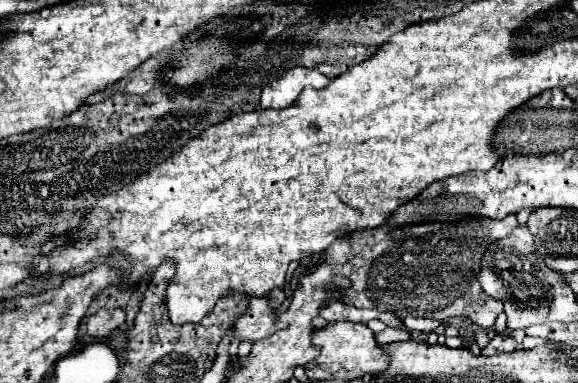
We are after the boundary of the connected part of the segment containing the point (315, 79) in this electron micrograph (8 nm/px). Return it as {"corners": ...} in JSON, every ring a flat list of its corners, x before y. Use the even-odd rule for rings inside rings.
{"corners":[[294,67,286,71,280,79,268,83,262,89,260,95,260,105,262,109,286,109,290,107,298,95,302,93,304,87,314,87,314,89,324,89,330,83,326,75,322,75,318,69,304,69,304,67]]}

